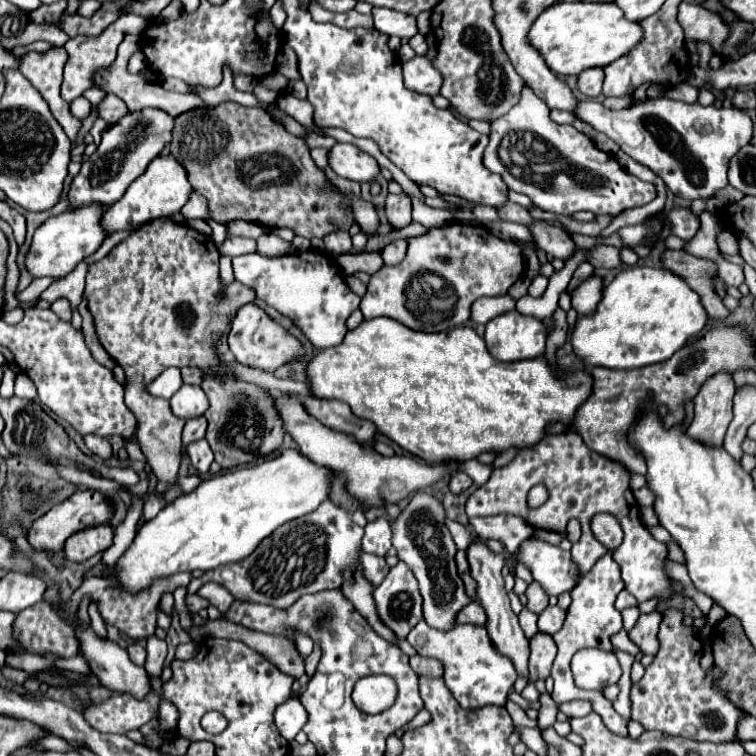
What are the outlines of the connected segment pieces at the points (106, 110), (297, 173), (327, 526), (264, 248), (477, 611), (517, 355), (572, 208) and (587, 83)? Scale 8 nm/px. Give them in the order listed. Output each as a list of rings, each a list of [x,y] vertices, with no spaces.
[[[107,94],[97,106],[97,116],[103,118],[107,124],[115,124],[119,118],[123,118],[127,114],[127,106],[123,100],[119,100],[117,96],[113,94]]]
[[[221,104],[207,110],[191,110],[175,118],[173,142],[169,146],[175,156],[189,172],[189,182],[195,192],[207,198],[211,218],[217,222],[247,220],[269,228],[289,228],[303,238],[323,238],[329,232],[349,230],[355,222],[351,202],[327,180],[325,172],[319,170],[311,156],[309,146],[303,138],[289,134],[283,126],[271,122],[269,114],[261,108],[245,108],[239,104]]]
[[[325,500],[315,512],[279,526],[249,558],[209,570],[199,578],[199,582],[215,582],[227,588],[233,598],[241,602],[269,604],[285,610],[303,594],[339,588],[343,584],[343,570],[357,562],[361,538],[363,528],[353,524],[349,512],[335,506],[331,500]]]
[[[263,234],[259,240],[257,240],[257,250],[261,254],[267,254],[267,256],[283,256],[287,250],[291,248],[289,242],[281,240],[279,236],[275,234]]]
[[[471,602],[471,604],[467,604],[467,608],[463,608],[463,610],[459,612],[459,616],[457,616],[455,622],[457,622],[457,624],[467,624],[467,622],[471,622],[471,624],[483,626],[483,624],[485,624],[485,612],[483,612],[483,608],[479,606],[479,602]]]
[[[517,310],[493,318],[485,330],[485,342],[499,360],[537,358],[545,352],[547,328],[535,316],[519,314]]]
[[[527,86],[523,88],[519,104],[491,122],[483,164],[487,170],[499,174],[509,190],[529,196],[541,210],[563,216],[571,216],[579,210],[617,216],[623,210],[645,206],[657,196],[653,184],[625,172],[613,156],[601,152],[585,134],[569,124],[553,122],[547,104]]]
[[[587,68],[579,74],[579,90],[587,96],[599,96],[603,90],[603,68]]]

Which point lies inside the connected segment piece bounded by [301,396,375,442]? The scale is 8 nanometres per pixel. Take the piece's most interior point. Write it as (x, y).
(336, 415)

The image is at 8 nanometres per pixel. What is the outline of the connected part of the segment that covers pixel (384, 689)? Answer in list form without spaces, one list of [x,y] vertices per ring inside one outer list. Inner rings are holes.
[[[367,676],[355,684],[353,702],[366,714],[378,714],[393,705],[396,688],[391,676]]]

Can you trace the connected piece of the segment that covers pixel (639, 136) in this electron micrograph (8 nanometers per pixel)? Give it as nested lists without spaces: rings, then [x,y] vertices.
[[[667,96],[647,98],[623,110],[607,110],[603,104],[583,98],[577,116],[615,140],[625,154],[651,168],[675,196],[685,200],[713,198],[723,190],[729,184],[727,168],[731,156],[749,144],[753,136],[753,122],[745,110],[687,104]]]

